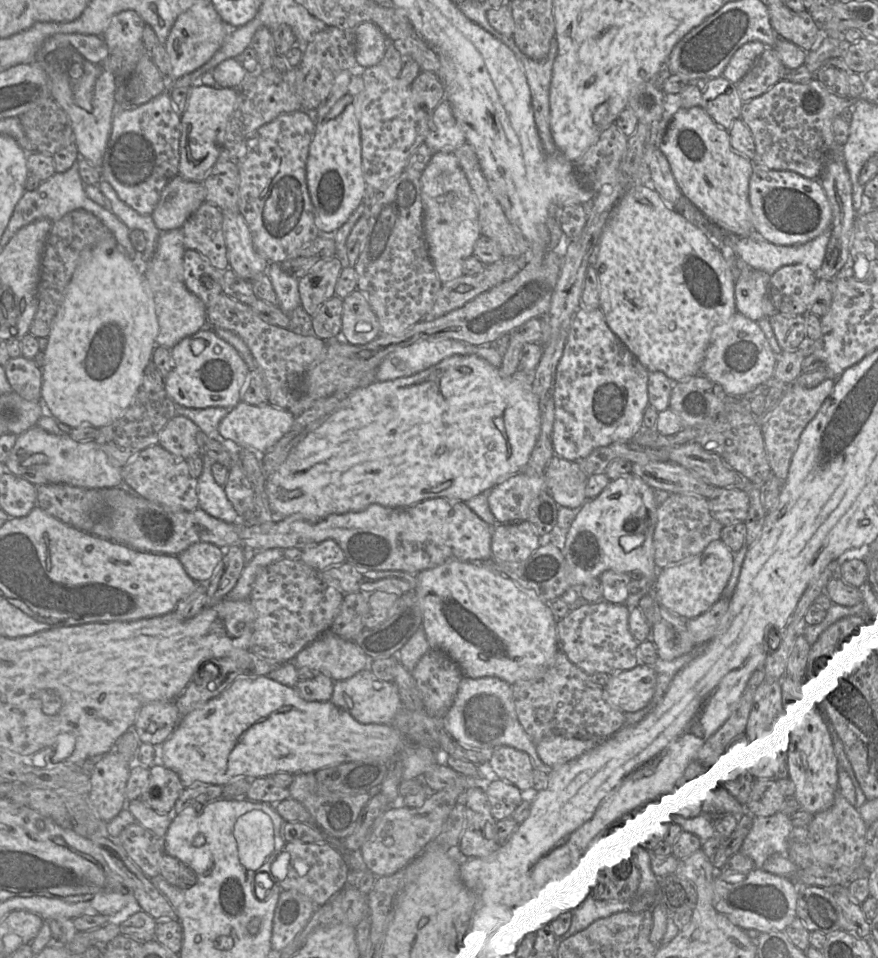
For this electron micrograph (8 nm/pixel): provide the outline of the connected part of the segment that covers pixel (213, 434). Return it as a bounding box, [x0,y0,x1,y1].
[174,403,232,444]

